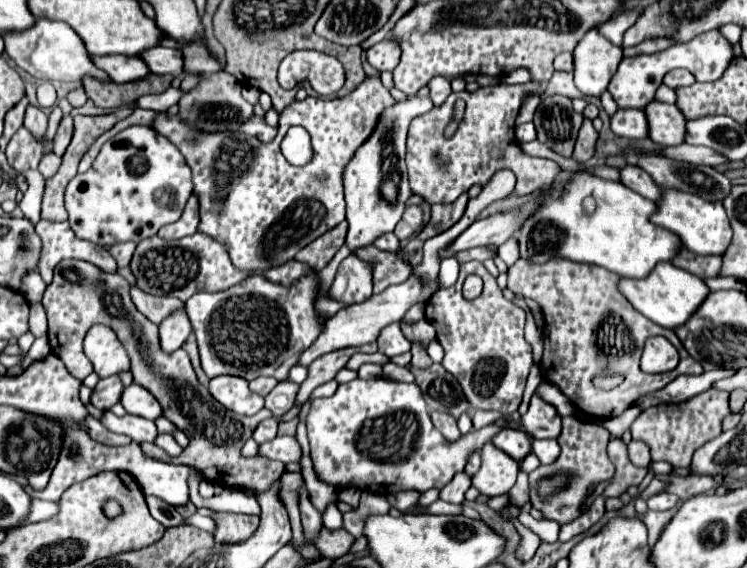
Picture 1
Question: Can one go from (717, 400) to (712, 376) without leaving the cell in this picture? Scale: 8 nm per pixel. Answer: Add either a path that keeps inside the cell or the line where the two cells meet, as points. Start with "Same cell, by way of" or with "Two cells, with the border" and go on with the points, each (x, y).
Two cells, with the border (643, 410), (664, 402), (677, 404), (686, 401), (691, 397), (694, 397), (696, 394), (708, 391), (711, 388)

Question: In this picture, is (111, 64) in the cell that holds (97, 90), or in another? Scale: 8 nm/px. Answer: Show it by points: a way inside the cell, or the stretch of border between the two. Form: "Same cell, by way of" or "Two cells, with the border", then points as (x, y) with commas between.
Two cells, with the border (110, 82), (120, 84), (130, 83), (133, 81), (137, 81), (137, 79), (144, 79), (150, 73)

